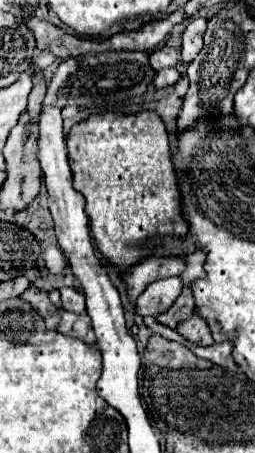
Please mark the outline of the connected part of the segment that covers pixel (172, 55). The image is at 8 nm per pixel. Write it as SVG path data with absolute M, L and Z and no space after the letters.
M164 45L164 47L150 53L150 65L156 71L164 69L164 67L176 67L178 59L180 59L178 51L174 47L168 47L168 45Z

